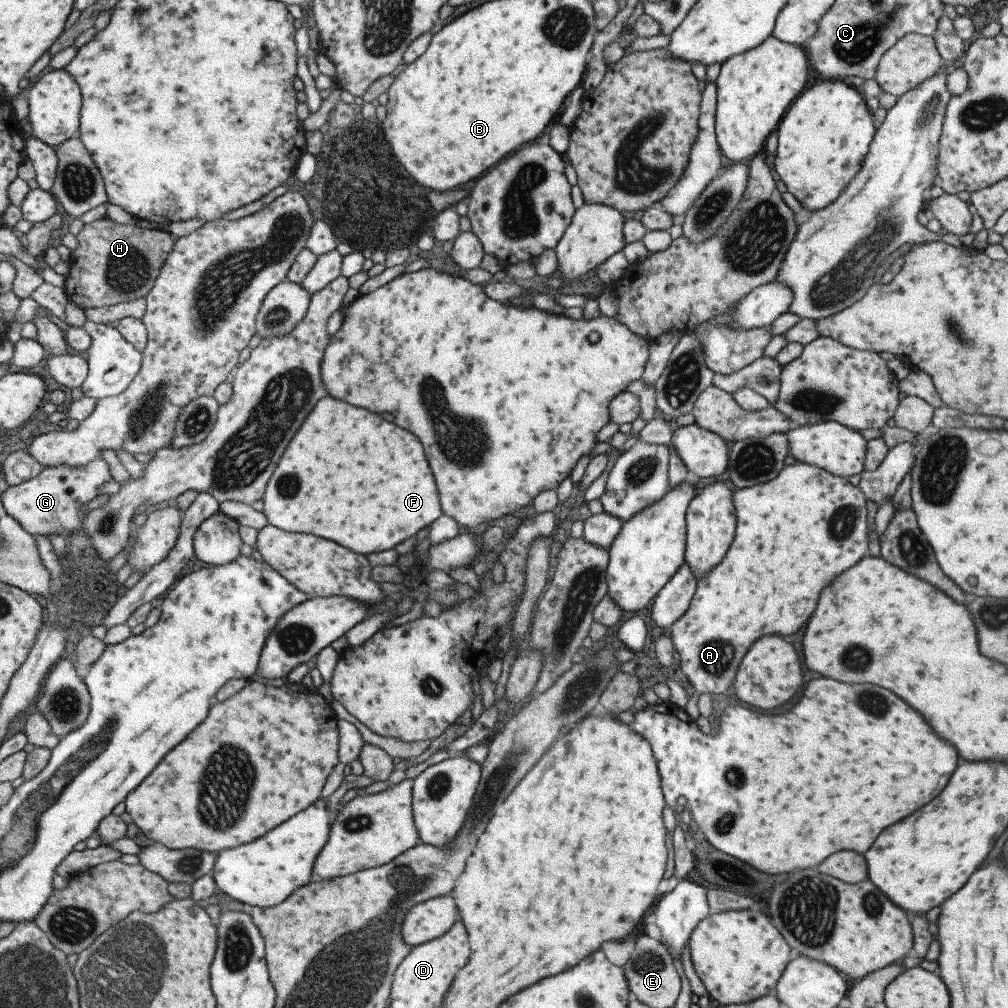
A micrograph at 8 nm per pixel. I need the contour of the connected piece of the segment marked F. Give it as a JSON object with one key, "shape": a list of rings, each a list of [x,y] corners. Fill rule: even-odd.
{"shape":[[[325,396],[323,400],[319,400],[318,402],[319,404],[315,404],[314,407],[315,412],[311,412],[307,416],[307,421],[291,442],[290,447],[287,448],[285,455],[279,462],[277,470],[275,470],[273,478],[271,478],[266,496],[263,498],[263,512],[267,516],[270,524],[288,532],[313,534],[318,538],[320,537],[330,542],[335,542],[335,544],[339,544],[339,546],[343,546],[343,548],[347,548],[351,552],[365,556],[395,548],[397,544],[416,535],[419,530],[425,528],[425,526],[430,526],[439,518],[442,513],[439,505],[437,486],[435,486],[433,474],[429,472],[429,464],[427,464],[427,460],[423,456],[421,442],[415,440],[415,436],[411,432],[405,432],[403,428],[397,428],[391,422],[385,422],[376,413],[357,406],[350,406],[331,396]]]}

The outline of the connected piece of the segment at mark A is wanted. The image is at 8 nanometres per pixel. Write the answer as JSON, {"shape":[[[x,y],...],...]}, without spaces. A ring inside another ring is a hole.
{"shape":[[[798,462],[791,466],[783,466],[777,476],[764,484],[752,485],[743,489],[736,489],[733,492],[733,506],[735,506],[735,532],[727,552],[717,566],[713,566],[707,574],[703,574],[696,582],[696,588],[687,606],[687,610],[669,626],[669,637],[674,647],[675,665],[689,681],[691,688],[695,690],[695,694],[728,694],[731,691],[731,684],[735,678],[735,672],[747,653],[752,643],[765,634],[775,634],[776,636],[791,636],[795,634],[805,620],[809,618],[811,612],[815,609],[819,592],[843,570],[851,568],[853,564],[857,564],[864,555],[867,554],[867,512],[864,495],[859,491],[858,487],[851,486],[844,477],[834,476],[829,472],[816,468],[815,466]]]}

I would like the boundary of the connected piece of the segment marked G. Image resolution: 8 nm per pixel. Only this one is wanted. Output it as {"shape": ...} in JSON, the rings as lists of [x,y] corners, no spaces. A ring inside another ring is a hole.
{"shape":[[[103,458],[93,460],[87,466],[73,468],[73,466],[53,466],[45,468],[38,476],[19,486],[8,487],[1,500],[10,516],[19,520],[23,528],[27,528],[33,536],[41,534],[52,540],[51,536],[73,536],[83,529],[83,524],[89,516],[85,506],[95,500],[103,484],[112,480],[111,468]]]}

